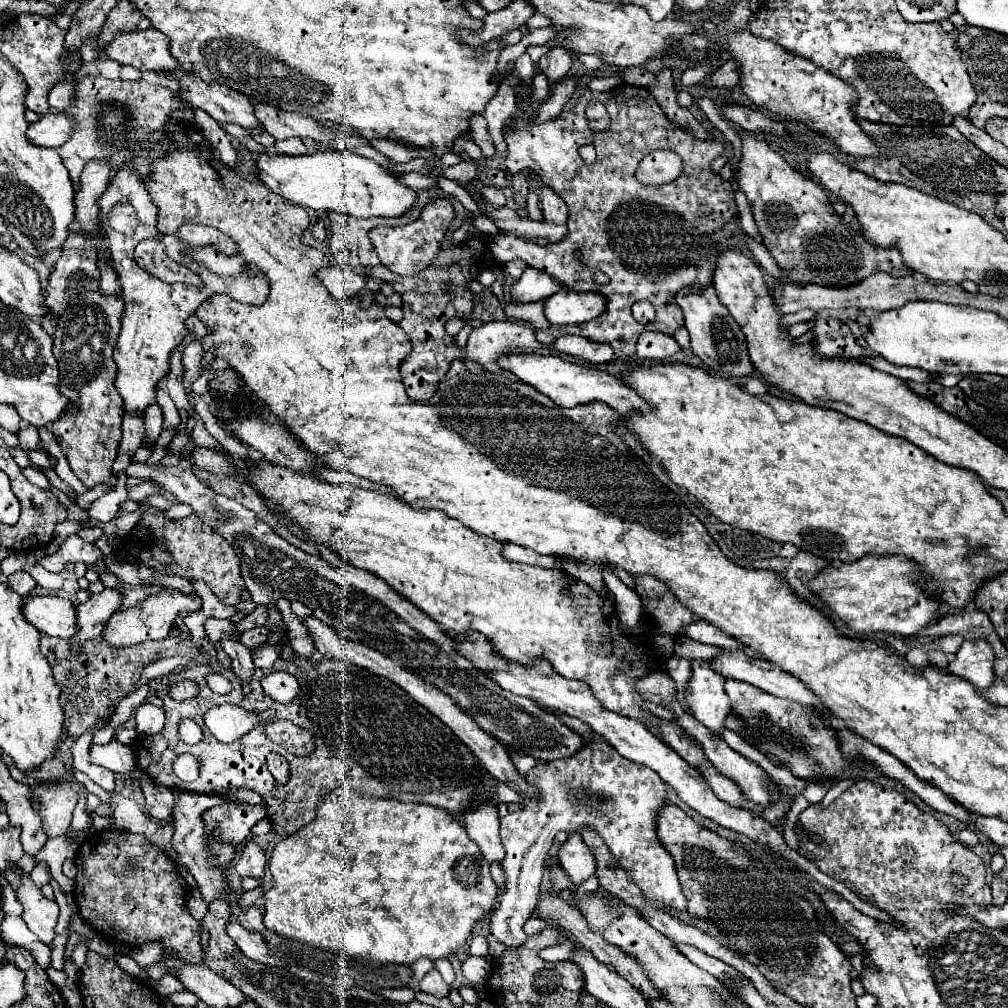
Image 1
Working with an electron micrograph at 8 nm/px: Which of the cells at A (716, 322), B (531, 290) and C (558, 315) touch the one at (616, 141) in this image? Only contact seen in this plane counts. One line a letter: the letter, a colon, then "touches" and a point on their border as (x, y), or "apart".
A: touches (678, 304)
B: touches (546, 274)
C: touches (590, 291)

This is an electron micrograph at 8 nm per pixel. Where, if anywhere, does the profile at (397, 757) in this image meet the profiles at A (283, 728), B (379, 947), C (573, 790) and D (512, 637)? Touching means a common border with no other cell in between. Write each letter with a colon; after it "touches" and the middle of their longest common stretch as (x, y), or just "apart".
A: touches (283, 748)
B: touches (374, 796)
C: touches (495, 791)
D: apart

